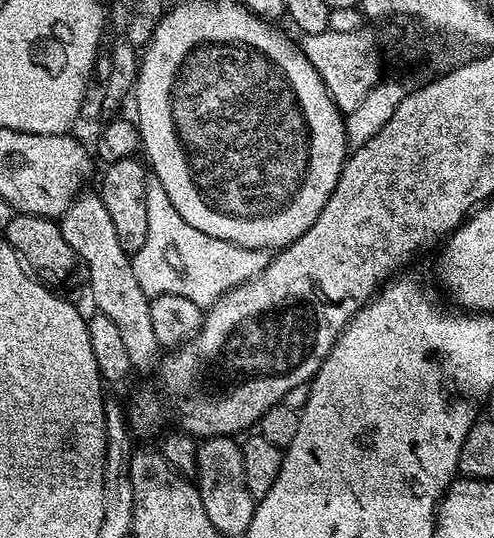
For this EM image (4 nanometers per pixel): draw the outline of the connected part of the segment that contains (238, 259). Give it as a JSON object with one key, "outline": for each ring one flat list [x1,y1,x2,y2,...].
{"outline":[[156,179,145,182,147,197,147,239,137,253,132,254,133,279,143,287,149,298,159,295,183,295,183,299,191,299,191,303,208,307,213,305,229,289,242,285,255,275,259,275,267,267,270,254,263,249,244,249,230,241,215,239,211,235,203,235,203,231,195,231,179,211,175,211,175,203,167,199,167,191]]}

